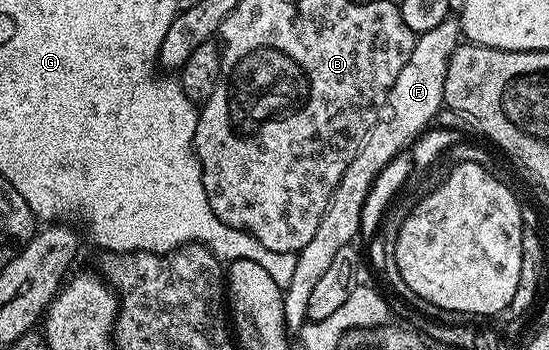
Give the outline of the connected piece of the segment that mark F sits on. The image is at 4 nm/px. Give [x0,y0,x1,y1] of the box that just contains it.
[283,16,461,334]

